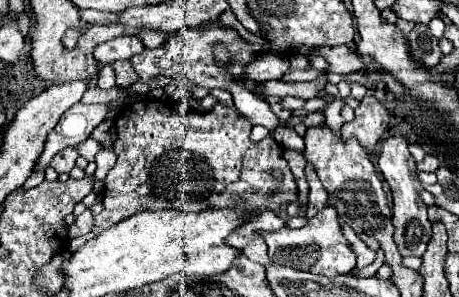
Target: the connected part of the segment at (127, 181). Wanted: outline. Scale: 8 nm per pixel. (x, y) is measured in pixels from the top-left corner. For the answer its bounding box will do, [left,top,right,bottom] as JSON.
[70,99,298,251]

